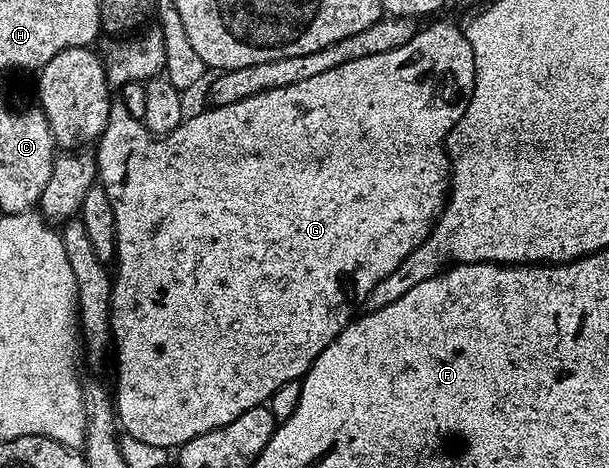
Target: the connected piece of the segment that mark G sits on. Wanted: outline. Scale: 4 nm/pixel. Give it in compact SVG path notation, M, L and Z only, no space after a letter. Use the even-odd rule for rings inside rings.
M439 20L436 24L429 25L428 28L420 27L414 38L405 42L405 46L397 46L385 54L369 54L365 58L357 58L353 62L333 66L333 70L325 70L325 74L316 74L314 78L305 78L305 82L293 82L293 86L265 90L261 94L253 94L241 102L233 102L229 106L212 107L211 112L199 112L196 116L188 115L183 124L177 126L177 130L173 130L173 134L162 138L153 138L142 120L133 118L122 102L112 103L111 117L97 141L97 149L99 148L97 161L98 183L105 190L105 194L109 194L109 202L113 202L115 229L117 230L117 242L115 243L117 263L114 265L116 268L113 268L111 286L111 338L113 341L113 360L115 356L116 362L119 363L115 368L113 403L122 431L124 433L127 431L133 439L140 440L141 443L148 444L151 448L172 448L175 450L201 434L209 434L209 430L229 426L229 422L241 418L241 414L245 414L249 410L264 407L270 401L272 394L281 390L281 386L285 386L285 382L302 380L307 375L307 371L315 365L315 360L321 354L321 350L325 350L325 346L329 346L329 342L333 342L333 338L337 338L337 334L341 334L341 330L345 330L345 326L355 319L357 313L364 307L373 286L377 286L377 282L381 282L381 278L389 278L389 274L393 274L393 270L397 270L397 266L401 266L401 262L405 262L405 258L409 258L409 254L413 254L413 250L417 250L417 246L421 246L421 242L425 242L425 238L431 232L431 227L435 225L439 215L442 214L451 191L451 165L453 163L452 157L449 155L448 145L446 148L443 143L446 142L447 135L449 135L449 140L453 129L465 114L474 89L473 46L469 46L466 31L462 27L458 28L457 25L450 24L447 20Z

